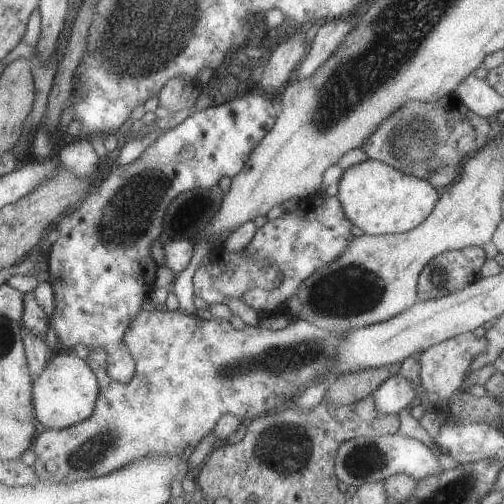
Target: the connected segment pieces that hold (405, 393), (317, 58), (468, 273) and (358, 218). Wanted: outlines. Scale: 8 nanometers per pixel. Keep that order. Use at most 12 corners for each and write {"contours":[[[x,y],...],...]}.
{"contours":[[[399,374],[371,398],[381,414],[398,414],[415,403],[417,384]],[[321,22],[298,80],[313,74],[345,42],[353,24]],[[481,246],[445,250],[421,269],[416,298],[433,300],[479,278]],[[381,160],[345,168],[337,200],[364,234],[404,233],[440,190]]]}

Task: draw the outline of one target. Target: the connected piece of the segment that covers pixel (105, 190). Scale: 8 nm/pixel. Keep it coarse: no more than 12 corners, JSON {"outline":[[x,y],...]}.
{"outline":[[250,87],[112,166],[48,252],[65,350],[124,343],[167,204],[243,168],[276,119]]}

